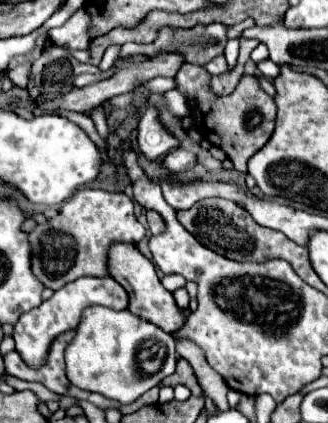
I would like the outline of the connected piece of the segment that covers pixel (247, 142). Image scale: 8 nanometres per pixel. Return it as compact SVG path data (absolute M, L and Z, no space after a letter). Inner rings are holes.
M189 62L181 66L175 76L177 90L181 90L189 100L195 126L213 146L219 146L229 156L237 172L245 174L249 158L267 144L275 130L275 102L259 88L255 76L243 76L235 92L229 96L215 96L211 92L209 80L211 76L201 66Z

